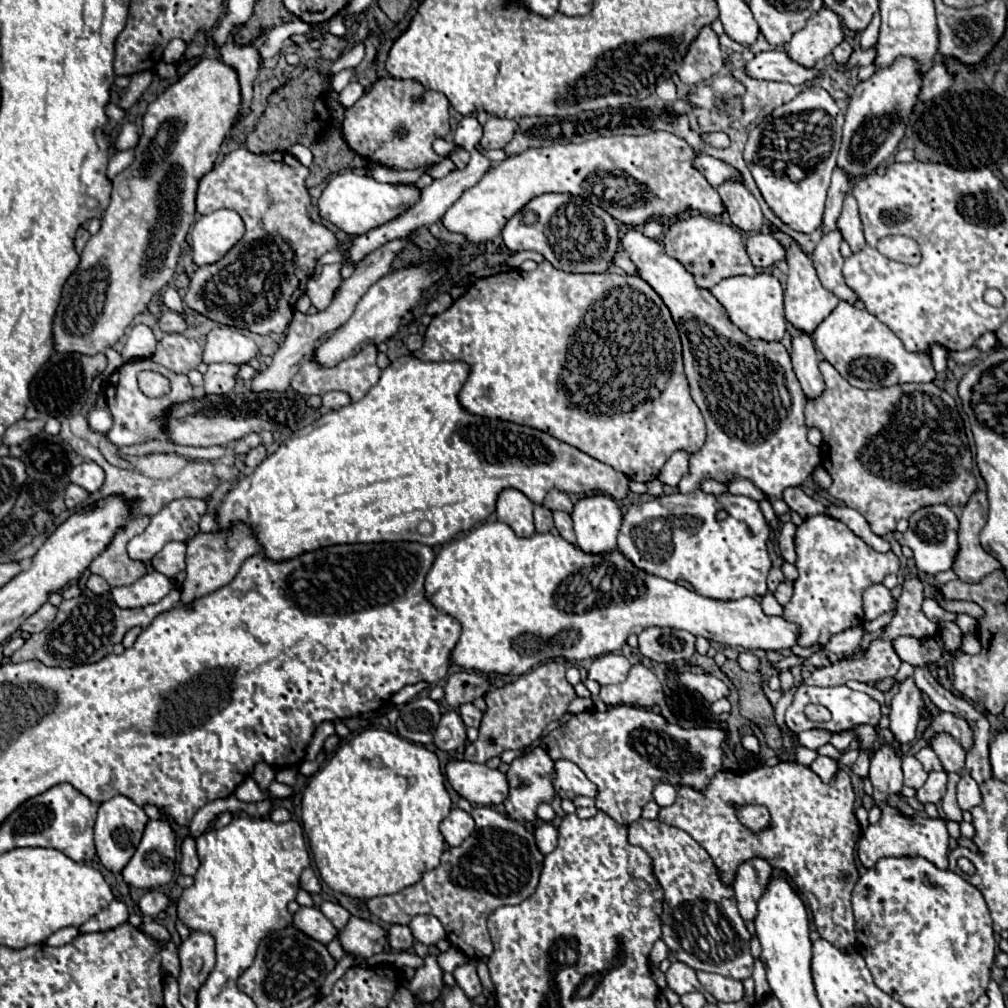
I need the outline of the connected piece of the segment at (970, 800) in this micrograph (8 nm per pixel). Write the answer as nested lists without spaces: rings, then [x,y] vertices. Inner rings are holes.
[[[962,773],[962,779],[958,781],[958,805],[962,811],[970,811],[972,807],[976,807],[982,797],[980,797],[980,789],[976,785],[976,781],[968,775],[968,773]]]

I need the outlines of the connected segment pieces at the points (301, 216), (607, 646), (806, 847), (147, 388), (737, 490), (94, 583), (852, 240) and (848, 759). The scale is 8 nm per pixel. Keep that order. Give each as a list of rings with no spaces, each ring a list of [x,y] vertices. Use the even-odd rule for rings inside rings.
[[[238,147],[200,179],[196,191],[196,211],[204,215],[206,209],[234,209],[242,217],[246,233],[240,243],[234,245],[218,263],[198,267],[190,281],[190,289],[184,295],[184,301],[192,309],[212,321],[248,329],[258,335],[282,335],[286,331],[294,315],[294,305],[298,297],[306,293],[306,283],[314,275],[318,259],[338,245],[332,231],[320,223],[312,223],[308,217],[310,197],[308,189],[304,187],[306,177],[308,169],[290,153],[254,155],[248,149]]]
[[[500,521],[482,523],[474,527],[470,533],[460,537],[458,541],[450,541],[436,555],[436,561],[426,575],[426,597],[442,611],[452,615],[462,625],[460,641],[452,653],[452,663],[484,671],[484,673],[502,673],[502,675],[522,675],[538,663],[544,663],[554,657],[564,659],[594,659],[604,653],[620,651],[630,635],[640,635],[646,627],[670,627],[670,629],[686,629],[692,635],[702,635],[708,641],[718,641],[728,647],[744,647],[744,649],[764,649],[764,651],[782,651],[796,645],[798,627],[794,623],[784,621],[782,617],[766,617],[760,609],[760,603],[752,597],[744,597],[738,601],[718,601],[696,595],[678,583],[670,583],[652,573],[644,573],[636,569],[632,561],[628,561],[618,549],[604,555],[584,553],[578,545],[564,541],[564,537],[554,533],[534,533],[532,537],[516,537],[516,533]],[[608,563],[616,569],[616,601],[606,607],[594,607],[584,613],[570,613],[568,601],[580,601],[580,593],[570,589],[570,575],[582,567],[594,567]]]
[[[780,761],[774,767],[764,765],[748,773],[720,771],[704,793],[680,787],[676,801],[660,809],[658,819],[686,831],[698,841],[714,859],[724,883],[734,881],[736,867],[742,861],[762,855],[772,867],[792,877],[800,893],[808,899],[820,937],[840,951],[852,953],[856,947],[856,933],[850,893],[860,877],[856,869],[856,843],[862,835],[852,805],[854,791],[848,773],[838,771],[834,787],[798,761]],[[732,803],[766,805],[772,815],[772,827],[760,835],[752,835],[738,825]]]
[[[144,371],[138,375],[140,377],[140,389],[150,395],[150,397],[160,397],[164,393],[168,393],[170,389],[170,383],[168,379],[164,379],[162,375],[158,373],[152,373],[152,371]]]
[[[736,477],[736,481],[726,483],[726,487],[732,495],[746,495],[746,497],[752,497],[756,501],[768,499],[764,493],[760,493],[760,489],[756,489],[756,485],[752,485],[752,481],[744,481],[742,477]]]
[[[90,575],[86,587],[88,587],[90,591],[94,591],[96,595],[106,595],[106,593],[110,591],[110,585],[108,585],[102,577],[98,577],[98,575]]]
[[[846,195],[842,213],[840,213],[836,225],[838,225],[838,231],[842,233],[844,241],[850,245],[850,249],[854,253],[860,251],[862,245],[864,245],[864,235],[862,235],[862,223],[860,223],[860,215],[858,215],[858,205],[856,205],[856,199],[852,195]]]
[[[857,740],[852,741],[849,748],[842,754],[842,757],[839,760],[850,768],[852,768],[853,763],[856,761],[860,750],[857,742]]]

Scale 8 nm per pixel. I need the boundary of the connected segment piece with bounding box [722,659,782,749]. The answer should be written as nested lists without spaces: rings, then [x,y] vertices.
[[[726,661],[722,671],[734,683],[740,695],[740,715],[754,721],[766,735],[766,743],[772,749],[782,747],[782,731],[774,721],[774,709],[762,689],[762,673],[744,671],[738,661]]]

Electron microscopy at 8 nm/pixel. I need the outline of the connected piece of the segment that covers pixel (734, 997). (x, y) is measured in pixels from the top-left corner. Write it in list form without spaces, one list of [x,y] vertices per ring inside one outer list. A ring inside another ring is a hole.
[[[698,971],[698,981],[704,987],[704,991],[714,995],[716,1001],[734,1003],[734,1001],[740,1001],[744,997],[744,985],[736,979],[730,979],[730,977],[718,975],[718,973]]]

